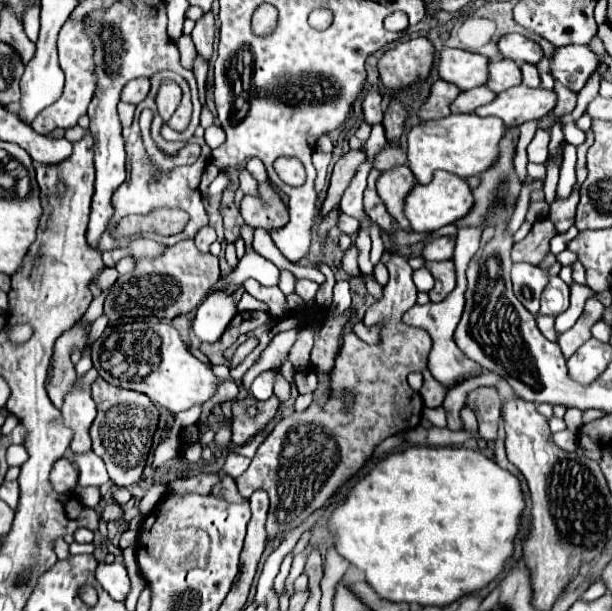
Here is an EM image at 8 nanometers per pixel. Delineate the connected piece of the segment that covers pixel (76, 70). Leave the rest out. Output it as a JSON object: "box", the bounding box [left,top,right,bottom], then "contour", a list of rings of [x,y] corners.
{"box":[32,19,96,133],"contour":[[[68,19],[62,25],[60,35],[58,35],[58,59],[60,59],[60,67],[66,75],[66,87],[64,87],[62,97],[56,103],[52,103],[50,107],[46,107],[44,111],[40,111],[36,115],[36,119],[32,121],[32,127],[38,133],[50,133],[58,127],[62,127],[62,129],[74,127],[78,123],[78,119],[82,115],[86,115],[86,111],[88,111],[88,105],[90,105],[94,89],[96,89],[96,79],[94,79],[92,45],[90,45],[90,39],[84,33],[84,19],[82,21],[70,21]]]}

